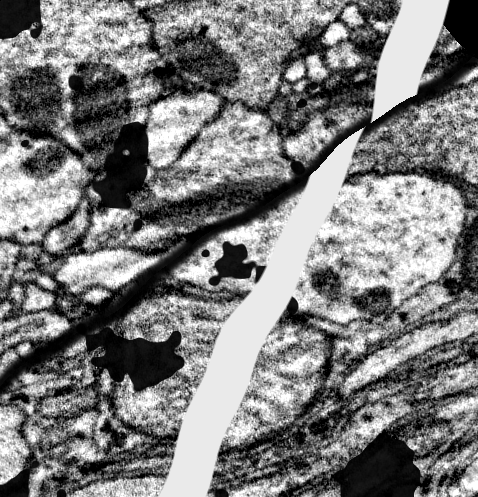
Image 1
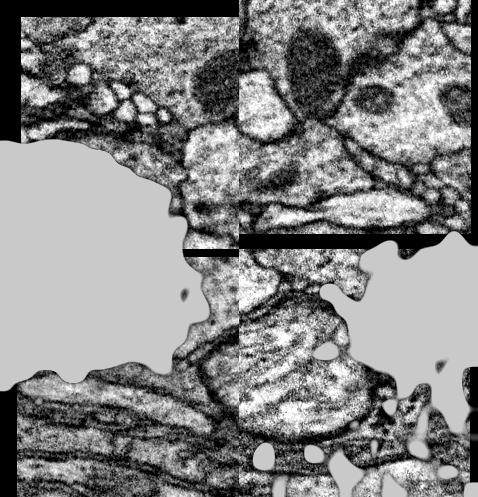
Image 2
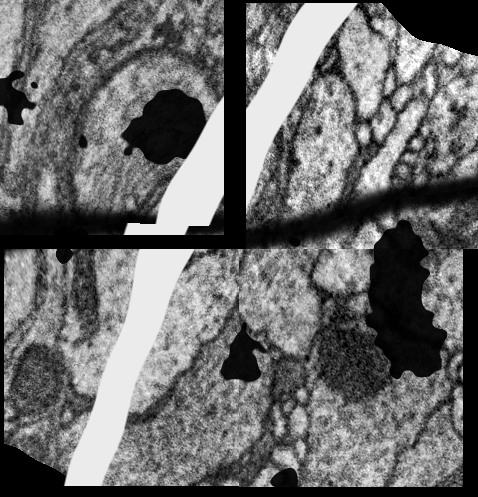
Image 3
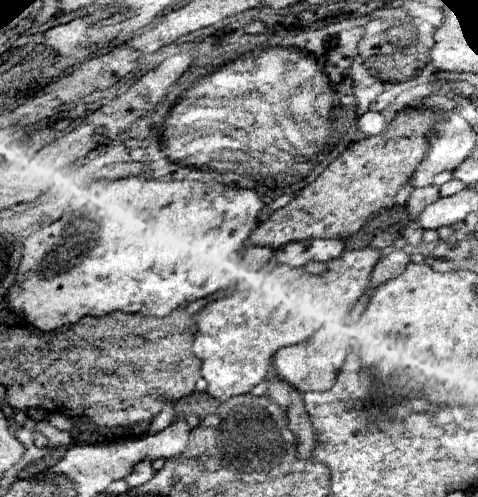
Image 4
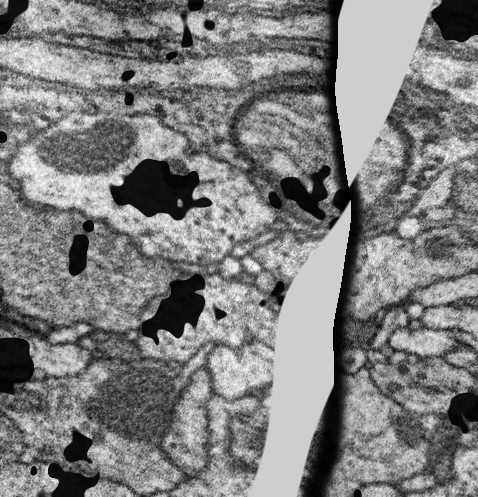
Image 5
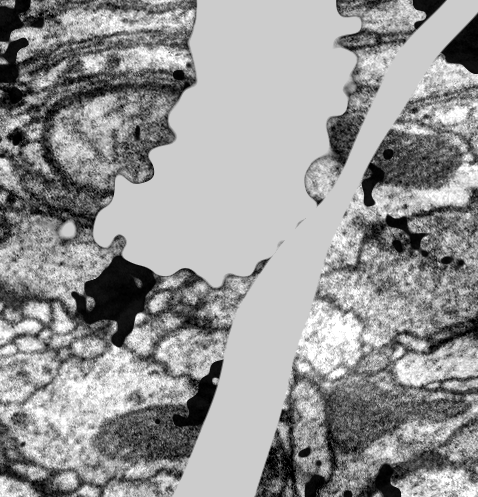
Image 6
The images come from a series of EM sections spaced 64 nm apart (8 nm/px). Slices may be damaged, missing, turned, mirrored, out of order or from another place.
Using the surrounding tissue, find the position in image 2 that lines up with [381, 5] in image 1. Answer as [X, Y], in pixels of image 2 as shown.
[47, 65]

